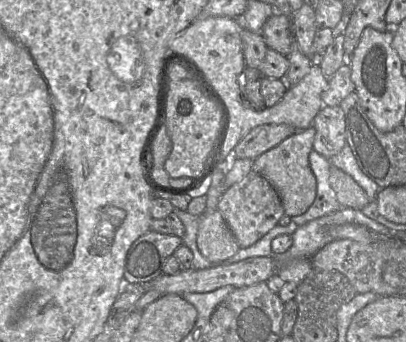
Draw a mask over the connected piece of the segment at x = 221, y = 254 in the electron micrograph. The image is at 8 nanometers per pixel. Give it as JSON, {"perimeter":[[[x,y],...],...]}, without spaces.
{"perimeter":[[[218,209],[206,211],[200,217],[197,247],[208,261],[222,264],[240,247]]]}

